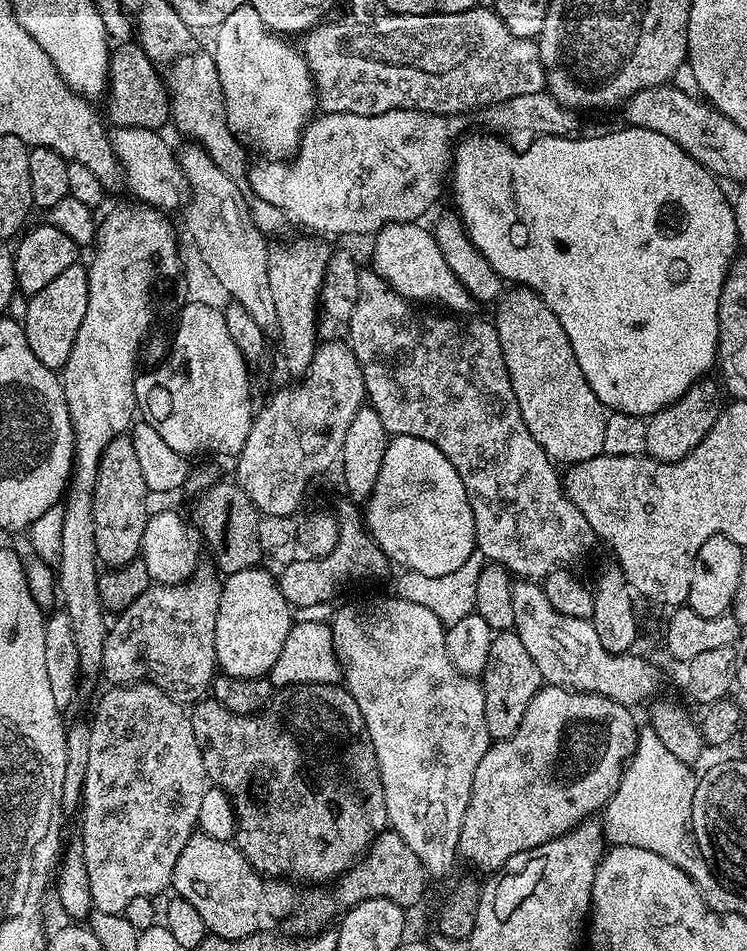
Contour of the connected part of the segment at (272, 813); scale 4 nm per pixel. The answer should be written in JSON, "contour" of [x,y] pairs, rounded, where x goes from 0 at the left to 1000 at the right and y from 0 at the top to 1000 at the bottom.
{"contour":[[[394,719],[390,723],[373,725],[365,731],[364,737],[360,738],[356,746],[356,751],[344,751],[340,753],[325,753],[324,751],[313,751],[308,747],[303,747],[303,742],[297,742],[292,737],[282,734],[274,734],[262,737],[256,741],[254,752],[257,755],[257,762],[260,763],[260,776],[265,776],[265,789],[270,789],[270,801],[276,805],[276,814],[280,821],[288,828],[299,831],[304,835],[305,840],[311,843],[311,851],[316,854],[316,878],[313,880],[313,886],[320,892],[323,898],[331,902],[335,906],[335,911],[341,917],[348,918],[355,923],[380,923],[375,921],[392,921],[396,925],[408,925],[412,932],[428,932],[432,925],[438,927],[448,926],[458,920],[459,917],[466,916],[489,896],[493,895],[493,891],[501,886],[509,879],[510,875],[515,874],[521,870],[519,857],[517,856],[517,835],[514,834],[514,828],[511,826],[511,814],[506,810],[506,797],[501,793],[501,780],[495,776],[495,772],[490,768],[490,759],[485,755],[485,747],[479,747],[479,738],[474,738],[474,734],[469,731],[465,722],[455,719]]]}

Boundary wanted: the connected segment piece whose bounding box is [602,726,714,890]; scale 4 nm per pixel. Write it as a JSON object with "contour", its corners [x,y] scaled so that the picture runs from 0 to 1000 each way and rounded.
{"contour":[[[858,764],[851,775],[851,792],[837,807],[827,831],[806,851],[806,870],[815,889],[876,894],[876,898],[886,898],[886,902],[902,906],[902,911],[925,923],[929,932],[942,936],[956,925],[956,914],[937,897],[926,872],[929,831],[934,819],[933,813],[926,811],[922,804],[914,803],[902,797],[902,793],[897,793],[897,789],[892,789],[886,776],[881,776],[873,764]]]}

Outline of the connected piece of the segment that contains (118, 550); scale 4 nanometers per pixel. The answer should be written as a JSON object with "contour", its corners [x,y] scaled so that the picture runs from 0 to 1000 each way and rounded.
{"contour":[[[155,458],[138,474],[123,522],[129,587],[141,598],[163,597],[187,585],[190,562],[201,542],[198,525],[201,518],[175,460]]]}

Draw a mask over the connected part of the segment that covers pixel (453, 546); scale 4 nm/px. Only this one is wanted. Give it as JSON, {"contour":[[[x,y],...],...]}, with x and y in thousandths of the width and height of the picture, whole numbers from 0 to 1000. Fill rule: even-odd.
{"contour":[[[525,458],[521,462],[517,482],[511,486],[511,494],[506,501],[506,507],[501,511],[498,522],[490,527],[490,556],[494,563],[498,564],[501,571],[515,580],[526,594],[537,593],[537,598],[576,605],[577,608],[586,608],[589,605],[608,603],[621,592],[631,590],[635,581],[639,579],[635,540],[627,527],[624,511],[618,511],[618,503],[613,503],[613,494],[608,494],[608,490],[602,490],[597,477],[592,477],[592,473],[586,473],[586,469],[581,469],[558,458]]]}

